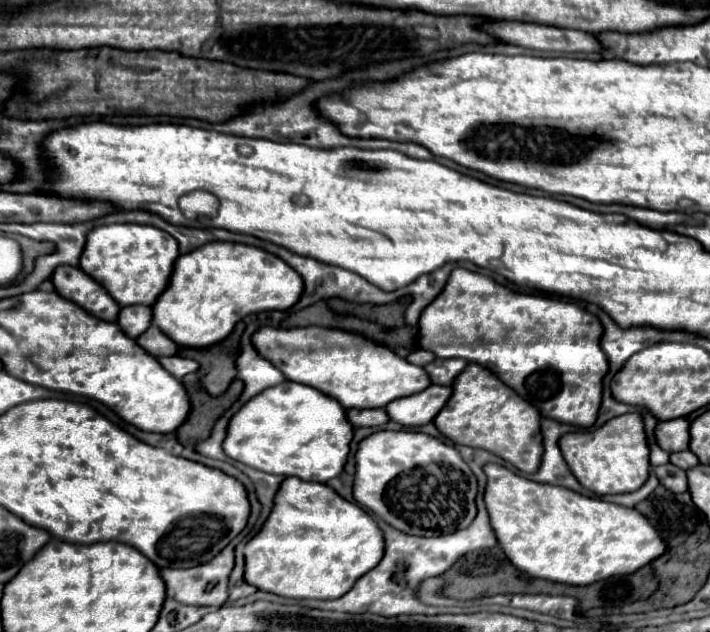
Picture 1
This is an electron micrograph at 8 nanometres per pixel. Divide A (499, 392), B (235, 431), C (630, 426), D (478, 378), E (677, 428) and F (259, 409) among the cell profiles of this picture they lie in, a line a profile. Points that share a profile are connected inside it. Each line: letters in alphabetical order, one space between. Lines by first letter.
A D
B F
C
E

